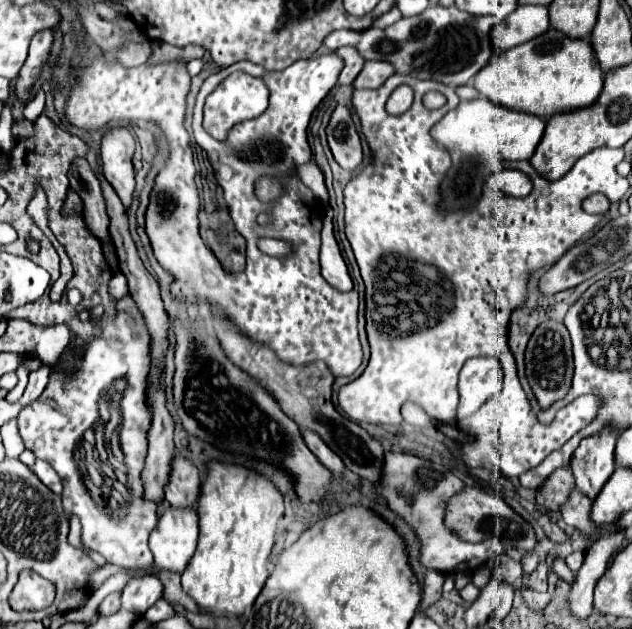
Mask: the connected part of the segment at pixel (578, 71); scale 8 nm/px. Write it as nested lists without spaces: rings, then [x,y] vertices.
[[[549,27],[547,33],[499,53],[495,61],[475,75],[473,87],[497,105],[547,119],[557,111],[571,111],[595,103],[603,89],[603,71],[591,55],[591,43],[571,39]]]

